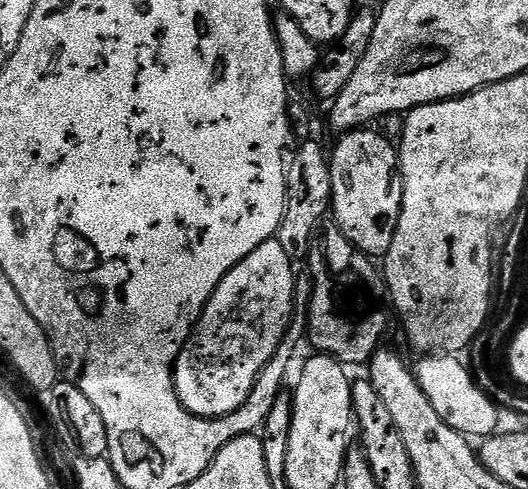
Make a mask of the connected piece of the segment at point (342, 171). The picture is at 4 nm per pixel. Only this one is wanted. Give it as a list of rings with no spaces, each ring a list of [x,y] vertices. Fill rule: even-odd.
[[[372,130],[346,132],[330,148],[330,178],[332,179],[331,219],[344,237],[359,252],[373,258],[383,258],[394,242],[402,206],[404,184],[400,181],[398,148],[387,135]]]

